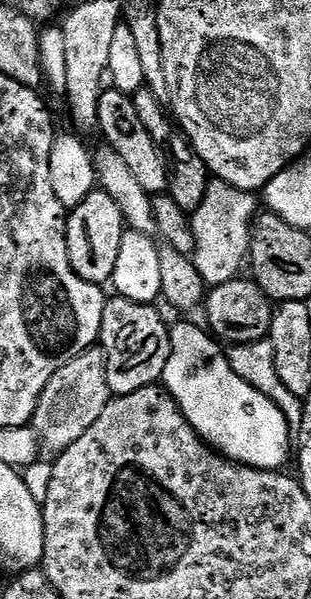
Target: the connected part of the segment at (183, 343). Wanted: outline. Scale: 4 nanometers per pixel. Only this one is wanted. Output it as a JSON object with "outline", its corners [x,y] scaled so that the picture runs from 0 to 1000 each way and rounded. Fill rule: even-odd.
{"outline":[[[563,538],[547,544],[550,589],[514,638],[566,673],[585,699],[688,753],[746,773],[778,773],[826,786],[904,786],[913,773],[936,766],[929,705],[833,649],[781,636],[781,629],[743,616],[714,574],[646,546]]]}

